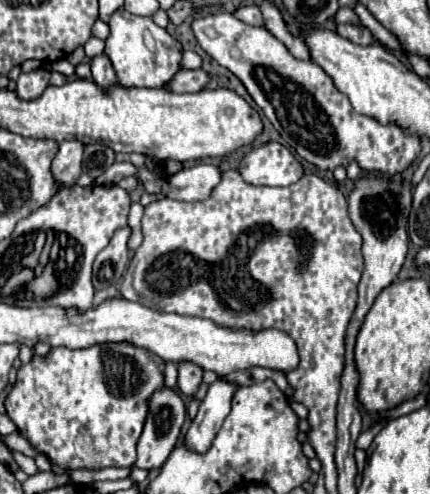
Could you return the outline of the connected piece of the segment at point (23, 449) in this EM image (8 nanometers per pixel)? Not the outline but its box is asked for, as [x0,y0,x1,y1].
[4,433,40,457]

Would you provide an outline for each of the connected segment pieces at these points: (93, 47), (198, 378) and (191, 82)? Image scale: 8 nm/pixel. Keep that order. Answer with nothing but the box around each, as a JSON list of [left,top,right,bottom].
[[84,36,105,58],[178,363,204,395],[170,69,210,93]]

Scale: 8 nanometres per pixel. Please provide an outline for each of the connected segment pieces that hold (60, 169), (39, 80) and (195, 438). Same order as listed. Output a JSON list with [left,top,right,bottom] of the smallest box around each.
[[52,139,84,187],[16,69,50,101],[186,379,238,453]]

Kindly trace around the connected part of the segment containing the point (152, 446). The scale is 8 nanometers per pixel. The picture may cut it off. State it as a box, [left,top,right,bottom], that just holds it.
[134,387,186,471]

